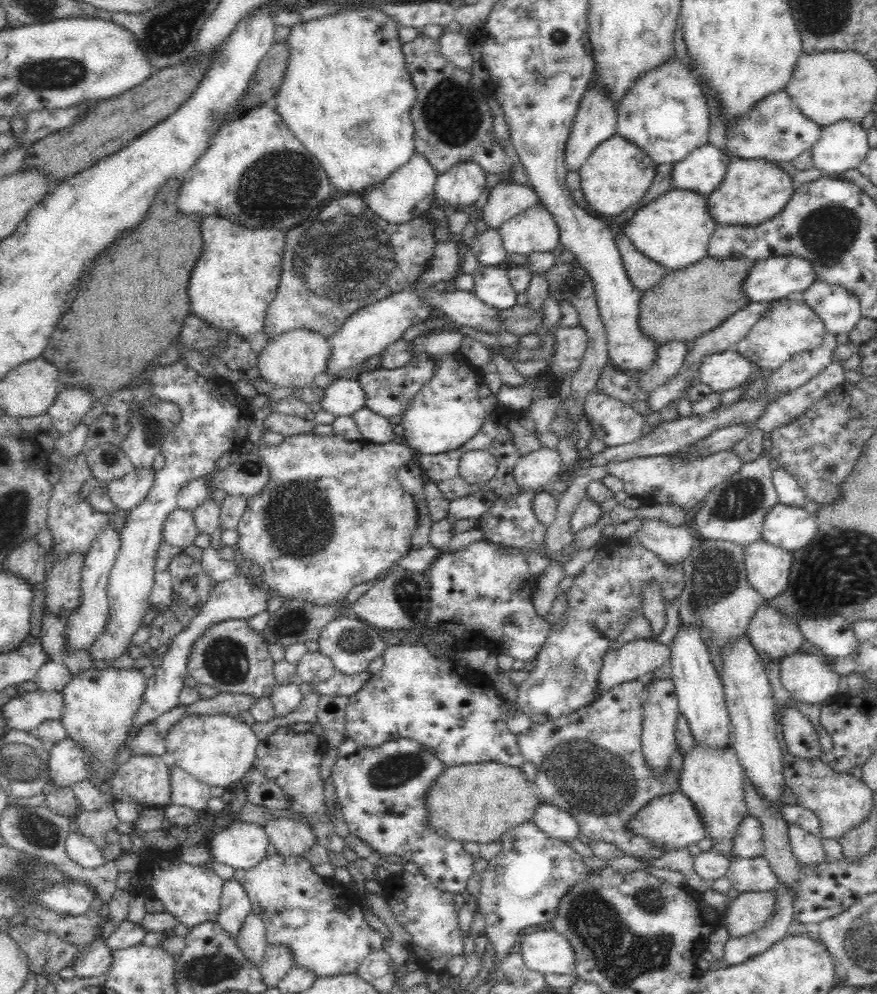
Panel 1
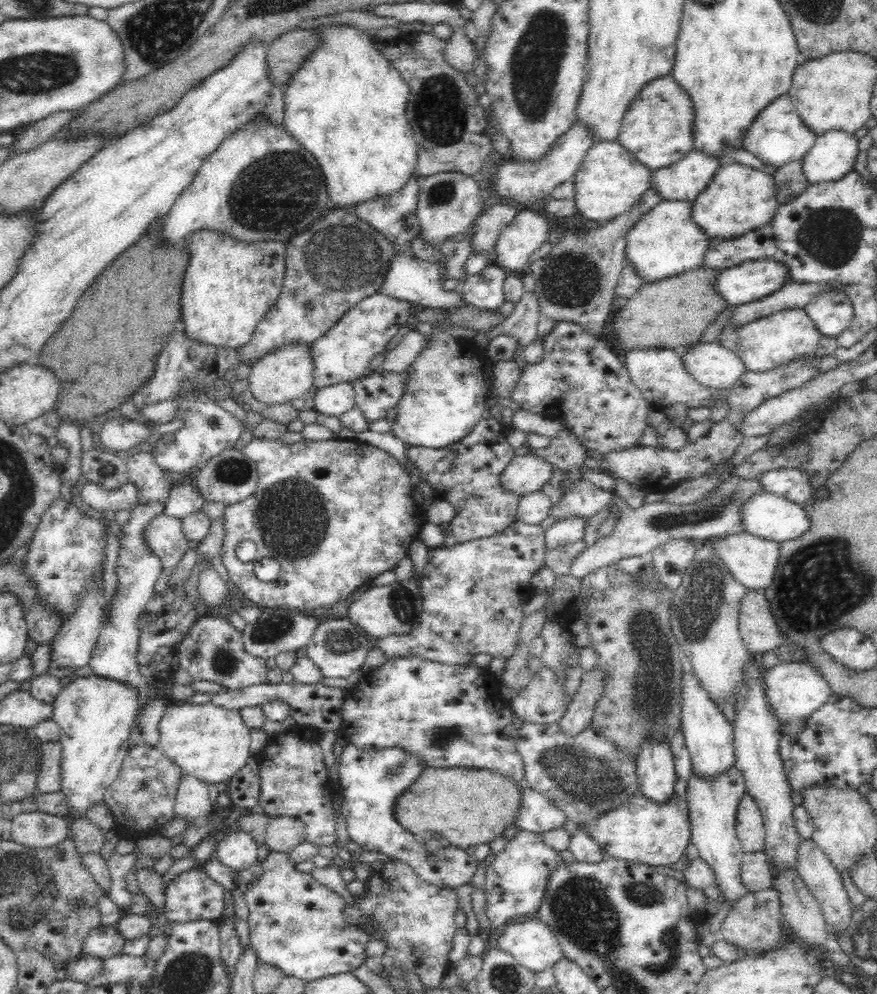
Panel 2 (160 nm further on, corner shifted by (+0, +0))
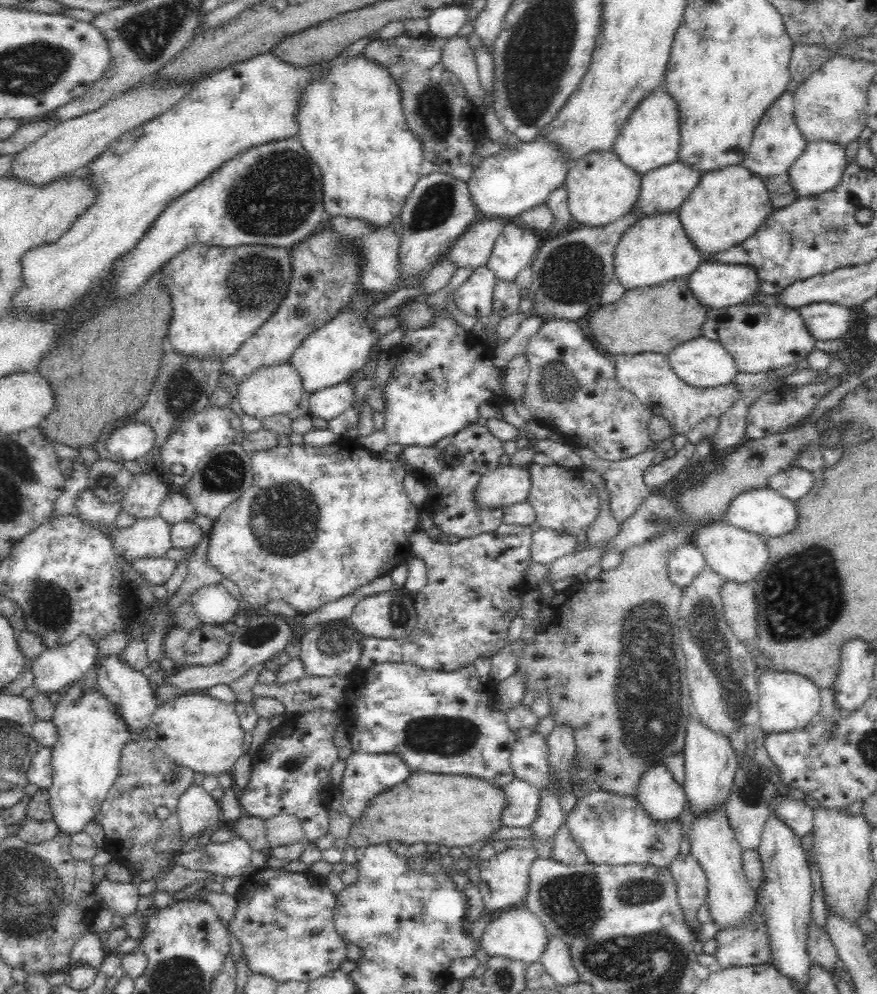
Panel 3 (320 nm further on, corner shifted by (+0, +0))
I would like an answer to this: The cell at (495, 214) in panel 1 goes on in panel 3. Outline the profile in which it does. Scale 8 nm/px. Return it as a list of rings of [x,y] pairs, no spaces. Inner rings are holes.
[[[478,217],[458,236],[444,257],[450,259],[456,269],[484,266],[507,219]]]

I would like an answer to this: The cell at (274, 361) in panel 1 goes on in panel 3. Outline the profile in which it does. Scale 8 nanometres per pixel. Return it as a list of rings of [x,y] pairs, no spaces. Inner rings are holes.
[[[282,363],[278,366],[259,368],[247,376],[237,388],[237,400],[244,414],[261,421],[277,414],[292,412],[298,406],[303,391],[300,375],[296,374],[296,369],[288,363]]]

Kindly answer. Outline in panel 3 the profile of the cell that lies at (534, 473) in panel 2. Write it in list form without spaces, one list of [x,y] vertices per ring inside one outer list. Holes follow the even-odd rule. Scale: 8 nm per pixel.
[[[500,466],[484,474],[475,489],[479,508],[506,508],[526,501],[531,481],[526,466]]]

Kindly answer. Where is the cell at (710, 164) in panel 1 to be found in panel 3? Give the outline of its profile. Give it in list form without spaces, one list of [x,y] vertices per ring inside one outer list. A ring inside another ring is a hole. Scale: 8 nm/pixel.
[[[682,161],[644,173],[632,211],[641,218],[677,211],[703,174]]]

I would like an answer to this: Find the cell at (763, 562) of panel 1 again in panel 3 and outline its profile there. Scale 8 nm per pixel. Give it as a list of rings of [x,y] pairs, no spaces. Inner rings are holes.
[[[725,520],[700,527],[696,530],[692,544],[700,549],[707,566],[726,581],[752,582],[752,578],[757,576],[768,560],[768,549],[756,533],[734,527]]]

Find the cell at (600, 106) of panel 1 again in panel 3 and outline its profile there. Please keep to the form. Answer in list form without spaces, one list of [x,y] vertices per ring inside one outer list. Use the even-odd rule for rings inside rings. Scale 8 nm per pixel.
[[[544,139],[518,141],[480,160],[466,178],[466,185],[478,217],[509,219],[545,203],[548,195],[563,185],[568,171],[566,155],[554,143]]]

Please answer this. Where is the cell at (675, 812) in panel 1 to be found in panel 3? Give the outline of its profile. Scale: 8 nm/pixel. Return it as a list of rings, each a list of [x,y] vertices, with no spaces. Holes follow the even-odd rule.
[[[593,788],[589,793],[582,797],[576,798],[575,805],[570,811],[564,813],[564,826],[568,827],[568,833],[570,837],[574,840],[574,843],[580,847],[580,850],[584,851],[586,855],[586,862],[595,865],[612,865],[613,867],[618,865],[629,865],[629,864],[649,864],[657,867],[666,867],[670,864],[676,855],[679,853],[678,848],[682,840],[682,824],[679,819],[674,819],[671,821],[655,821],[648,816],[648,813],[640,806],[637,797],[622,797],[614,793],[604,792],[598,788]]]

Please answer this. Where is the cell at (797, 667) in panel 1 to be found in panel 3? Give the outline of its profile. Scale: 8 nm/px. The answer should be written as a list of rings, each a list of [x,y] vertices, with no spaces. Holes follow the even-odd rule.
[[[760,670],[757,681],[759,726],[766,733],[783,733],[806,728],[821,709],[821,688],[793,672]]]

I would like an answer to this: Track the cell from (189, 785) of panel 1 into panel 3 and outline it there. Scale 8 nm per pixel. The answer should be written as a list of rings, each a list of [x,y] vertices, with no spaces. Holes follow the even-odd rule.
[[[202,785],[188,787],[177,804],[177,815],[183,839],[186,841],[198,832],[217,824],[220,810],[220,801],[215,800]]]

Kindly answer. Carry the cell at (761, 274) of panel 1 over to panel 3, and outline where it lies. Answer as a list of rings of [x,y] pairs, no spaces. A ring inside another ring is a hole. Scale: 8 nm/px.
[[[703,260],[692,274],[686,276],[686,281],[688,281],[688,290],[692,291],[698,303],[710,309],[729,307],[744,300],[750,300],[758,290],[756,269],[741,264]]]

